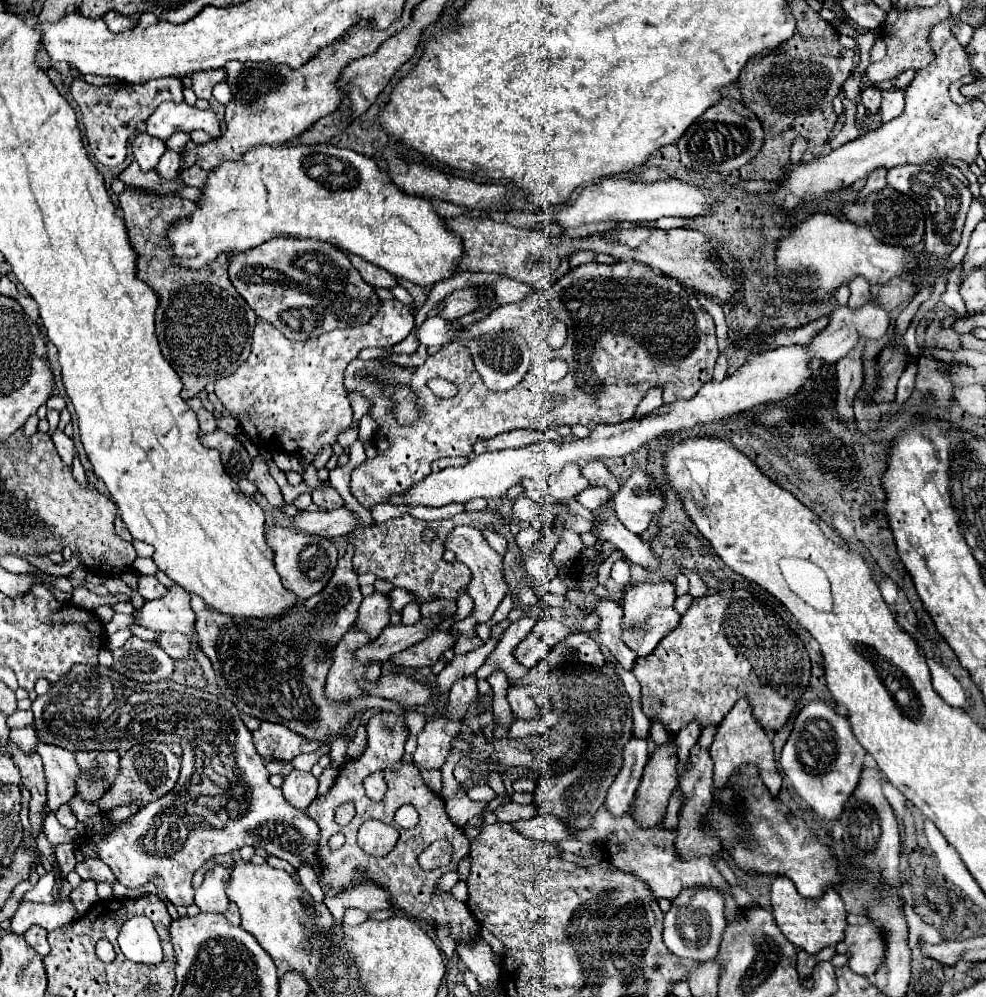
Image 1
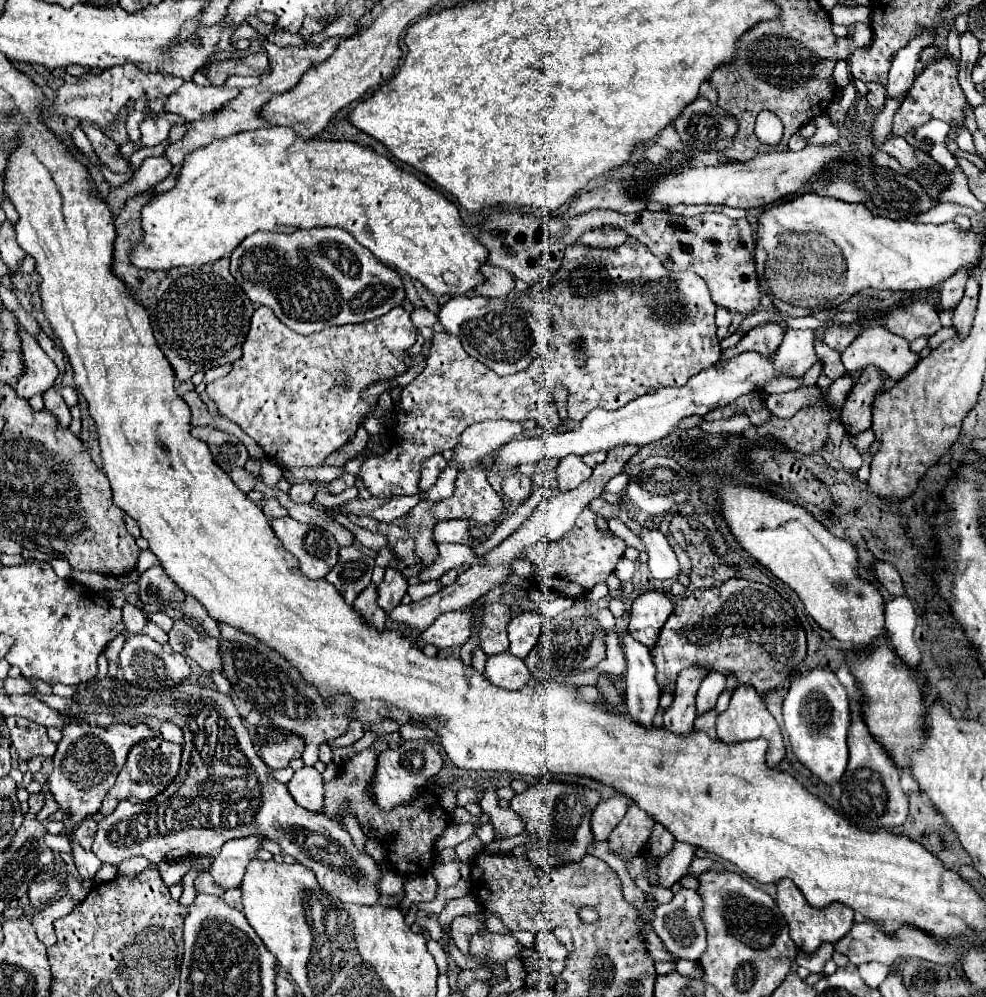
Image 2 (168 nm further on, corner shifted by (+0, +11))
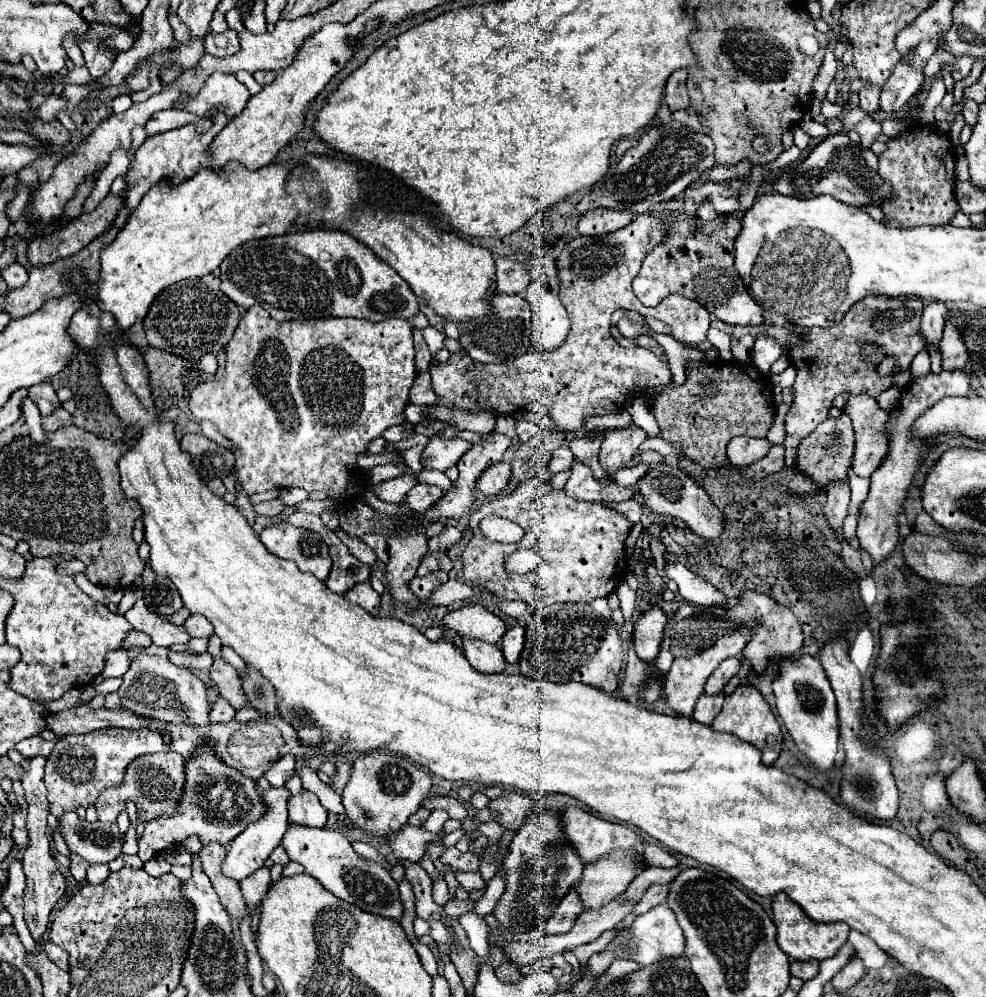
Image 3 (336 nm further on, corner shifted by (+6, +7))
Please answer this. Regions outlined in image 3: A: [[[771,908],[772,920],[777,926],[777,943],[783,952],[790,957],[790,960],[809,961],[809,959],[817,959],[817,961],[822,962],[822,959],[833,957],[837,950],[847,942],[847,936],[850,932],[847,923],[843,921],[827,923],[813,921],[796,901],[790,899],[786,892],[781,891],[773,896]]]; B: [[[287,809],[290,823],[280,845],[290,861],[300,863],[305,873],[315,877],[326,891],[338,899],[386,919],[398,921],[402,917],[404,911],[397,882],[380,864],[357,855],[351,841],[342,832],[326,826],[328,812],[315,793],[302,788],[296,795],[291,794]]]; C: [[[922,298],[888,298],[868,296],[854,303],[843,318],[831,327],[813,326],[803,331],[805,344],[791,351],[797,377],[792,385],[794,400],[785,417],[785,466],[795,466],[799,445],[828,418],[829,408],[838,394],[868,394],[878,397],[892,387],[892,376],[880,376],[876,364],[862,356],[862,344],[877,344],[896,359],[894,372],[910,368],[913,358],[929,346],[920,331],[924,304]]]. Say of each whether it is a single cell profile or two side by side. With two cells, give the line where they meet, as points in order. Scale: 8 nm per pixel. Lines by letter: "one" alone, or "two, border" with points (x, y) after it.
A: one
B: two, border (290, 823), (293, 822), (312, 827), (326, 826)
C: one

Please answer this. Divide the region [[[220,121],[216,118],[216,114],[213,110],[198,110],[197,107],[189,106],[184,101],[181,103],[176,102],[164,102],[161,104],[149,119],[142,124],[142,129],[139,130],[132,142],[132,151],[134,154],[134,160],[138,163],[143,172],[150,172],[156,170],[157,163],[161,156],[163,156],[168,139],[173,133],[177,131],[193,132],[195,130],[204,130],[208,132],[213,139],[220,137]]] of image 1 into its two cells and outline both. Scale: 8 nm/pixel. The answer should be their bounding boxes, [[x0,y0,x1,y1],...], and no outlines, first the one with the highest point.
[[142,101,220,143],[132,129,167,172]]

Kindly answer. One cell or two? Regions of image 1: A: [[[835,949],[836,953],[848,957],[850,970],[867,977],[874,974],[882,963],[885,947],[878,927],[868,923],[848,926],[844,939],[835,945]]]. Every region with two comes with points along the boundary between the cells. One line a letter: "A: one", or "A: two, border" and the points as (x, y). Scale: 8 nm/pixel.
A: one

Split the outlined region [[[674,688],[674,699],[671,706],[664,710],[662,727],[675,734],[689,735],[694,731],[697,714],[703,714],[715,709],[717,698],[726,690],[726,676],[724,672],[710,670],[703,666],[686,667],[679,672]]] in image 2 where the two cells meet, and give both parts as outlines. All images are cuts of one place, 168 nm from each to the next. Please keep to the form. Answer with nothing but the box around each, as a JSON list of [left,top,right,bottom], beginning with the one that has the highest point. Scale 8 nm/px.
[[662,666,711,735],[696,670,726,714]]

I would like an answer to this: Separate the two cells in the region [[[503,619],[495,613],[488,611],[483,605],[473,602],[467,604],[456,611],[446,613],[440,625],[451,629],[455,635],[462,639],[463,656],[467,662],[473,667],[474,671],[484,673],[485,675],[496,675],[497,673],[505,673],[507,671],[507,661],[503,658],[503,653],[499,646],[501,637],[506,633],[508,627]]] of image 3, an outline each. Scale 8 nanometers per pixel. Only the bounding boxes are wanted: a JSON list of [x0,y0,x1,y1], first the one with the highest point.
[[440,602,508,645],[462,639,509,675]]

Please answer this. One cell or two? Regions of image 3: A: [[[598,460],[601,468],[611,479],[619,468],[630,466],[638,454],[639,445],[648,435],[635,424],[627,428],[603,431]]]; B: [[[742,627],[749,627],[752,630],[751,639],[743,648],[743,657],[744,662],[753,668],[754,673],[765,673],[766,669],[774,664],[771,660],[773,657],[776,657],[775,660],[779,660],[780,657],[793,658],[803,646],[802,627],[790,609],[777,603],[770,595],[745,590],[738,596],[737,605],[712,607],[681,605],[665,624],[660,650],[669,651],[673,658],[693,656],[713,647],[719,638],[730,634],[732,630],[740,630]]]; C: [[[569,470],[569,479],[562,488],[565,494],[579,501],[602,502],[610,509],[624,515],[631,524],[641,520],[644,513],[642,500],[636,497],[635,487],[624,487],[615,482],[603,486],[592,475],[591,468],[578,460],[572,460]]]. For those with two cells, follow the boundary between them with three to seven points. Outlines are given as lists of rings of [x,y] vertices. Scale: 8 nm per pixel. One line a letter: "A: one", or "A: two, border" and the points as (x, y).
A: one
B: one
C: two, border (635, 497), (622, 501), (602, 502)

